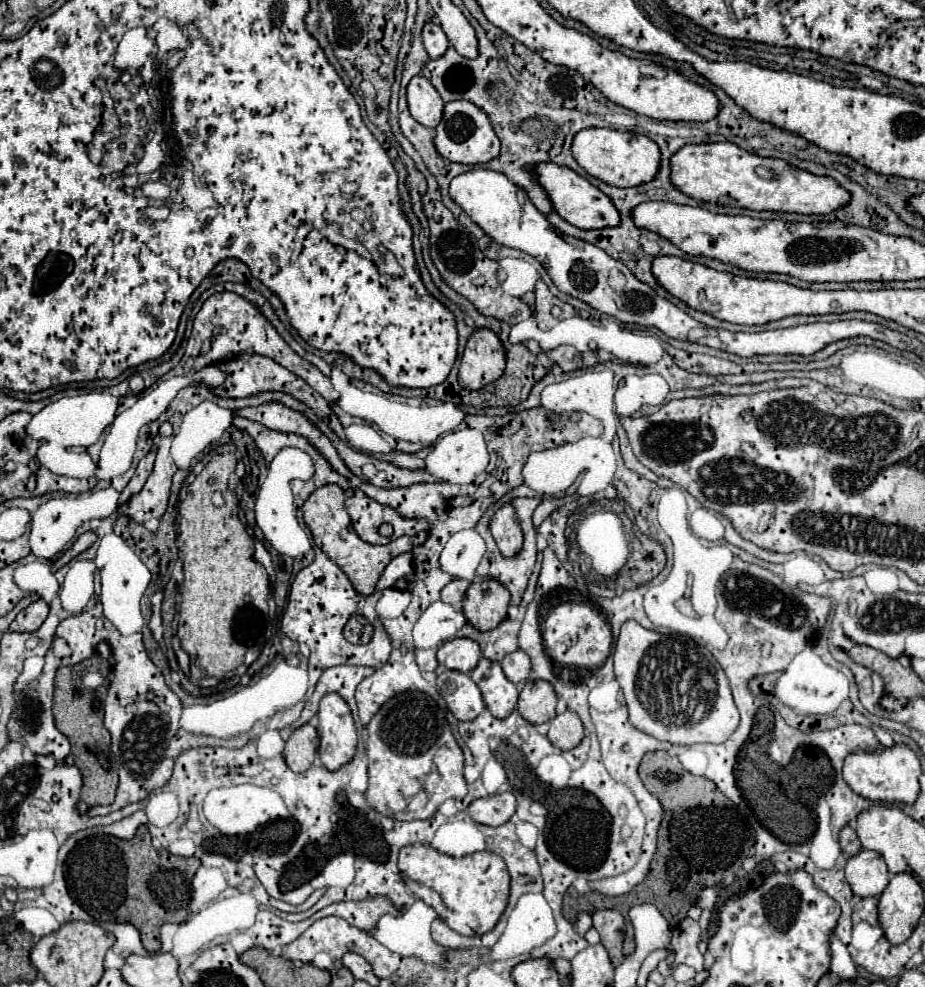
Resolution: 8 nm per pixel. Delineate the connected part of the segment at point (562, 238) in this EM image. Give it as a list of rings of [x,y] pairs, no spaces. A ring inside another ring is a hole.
[[[490,169],[466,171],[466,173],[462,173],[462,175],[452,179],[452,183],[450,183],[450,197],[470,215],[470,219],[488,237],[492,237],[500,245],[506,245],[506,247],[512,247],[512,249],[520,249],[520,251],[536,257],[542,265],[546,265],[546,271],[548,271],[550,279],[554,281],[554,285],[558,287],[558,291],[588,303],[590,307],[598,309],[600,313],[612,315],[612,317],[620,319],[622,323],[636,323],[636,325],[656,327],[664,335],[674,337],[674,339],[686,339],[686,335],[688,335],[688,331],[692,327],[704,327],[696,319],[692,319],[688,313],[684,313],[680,307],[676,307],[670,301],[666,301],[664,297],[656,295],[652,287],[648,287],[646,283],[634,279],[634,275],[630,273],[630,269],[624,263],[618,263],[616,259],[606,255],[606,251],[602,251],[600,247],[594,247],[592,243],[586,243],[586,241],[580,241],[580,239],[556,233],[554,227],[550,227],[548,219],[530,203],[526,191],[522,191],[522,187],[510,183],[506,179],[506,175],[502,175],[498,171],[490,171]]]

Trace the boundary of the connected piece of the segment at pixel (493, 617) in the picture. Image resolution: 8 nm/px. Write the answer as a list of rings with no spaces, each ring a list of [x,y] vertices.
[[[486,579],[482,583],[472,583],[464,599],[464,617],[478,631],[490,631],[506,619],[510,603],[510,593],[502,583]]]

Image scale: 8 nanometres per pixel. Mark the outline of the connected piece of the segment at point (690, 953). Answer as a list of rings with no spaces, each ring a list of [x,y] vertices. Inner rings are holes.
[[[686,917],[678,929],[674,929],[674,939],[676,939],[676,965],[686,963],[694,967],[696,971],[704,969],[704,957],[698,951],[698,939],[700,939],[700,927],[698,921]]]

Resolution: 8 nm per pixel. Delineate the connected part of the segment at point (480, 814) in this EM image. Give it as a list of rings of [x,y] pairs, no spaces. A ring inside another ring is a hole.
[[[500,793],[500,795],[490,795],[472,801],[472,805],[466,809],[468,815],[482,825],[490,827],[500,827],[504,825],[516,811],[516,797],[512,793]]]

